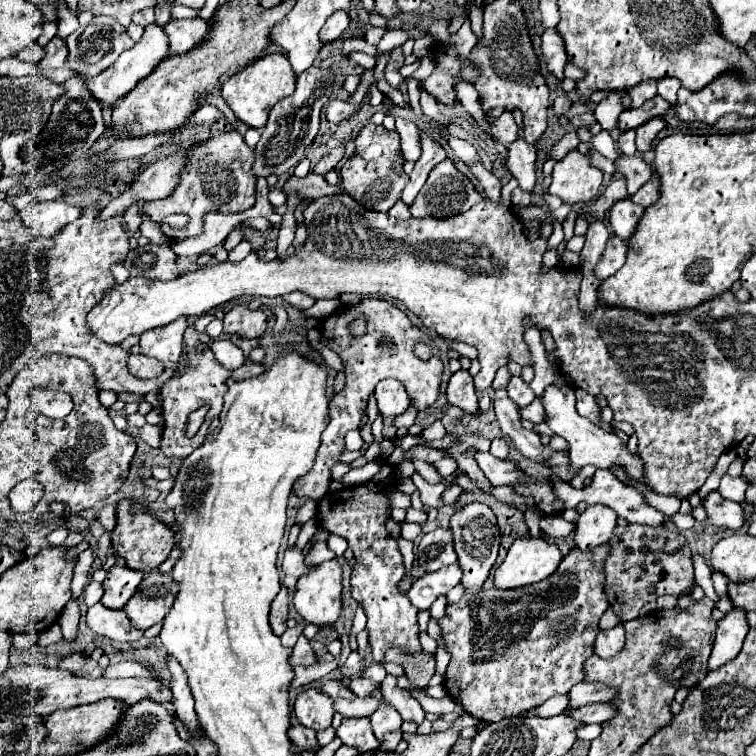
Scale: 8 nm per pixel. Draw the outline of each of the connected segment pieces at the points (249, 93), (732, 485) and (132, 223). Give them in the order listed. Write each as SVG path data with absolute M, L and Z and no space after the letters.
M266 54L254 62L250 62L242 72L236 72L234 78L226 80L222 86L222 96L228 102L228 106L234 110L236 118L242 120L250 128L262 128L268 120L270 108L290 96L296 88L296 74L290 68L290 62L286 60L284 54Z
M728 474L722 476L720 480L720 494L726 500L734 500L734 502L742 502L744 504L744 492L746 492L748 484L740 478L730 478Z
M134 202L123 214L124 222L126 222L128 230L132 230L132 232L136 232L138 226L140 226L140 222L142 222L142 218L138 212L140 212L140 210L138 210L138 204Z

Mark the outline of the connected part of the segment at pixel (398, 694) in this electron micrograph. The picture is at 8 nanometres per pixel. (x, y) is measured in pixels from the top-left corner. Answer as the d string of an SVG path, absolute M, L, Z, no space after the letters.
M386 676L382 680L382 700L392 704L400 712L402 720L416 722L416 724L424 722L424 710L422 710L420 702L416 698L412 698L406 690L398 688L396 676Z

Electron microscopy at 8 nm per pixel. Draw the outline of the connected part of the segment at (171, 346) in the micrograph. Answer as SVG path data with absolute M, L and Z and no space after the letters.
M182 316L174 320L174 324L166 324L166 328L154 328L154 332L146 332L146 336L140 336L142 354L158 358L164 362L166 370L174 368L182 352L182 336L186 326L186 316Z

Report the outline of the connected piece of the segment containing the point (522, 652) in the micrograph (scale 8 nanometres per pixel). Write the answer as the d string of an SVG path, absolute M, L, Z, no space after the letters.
M602 544L602 546L598 546L590 552L582 552L578 548L572 548L570 554L558 566L558 572L554 572L554 576L550 576L550 580L542 580L542 584L528 584L526 588L512 588L512 590L510 588L508 590L502 590L502 588L472 590L472 592L466 592L460 602L446 606L446 616L442 620L438 620L438 624L442 628L442 636L444 636L446 646L448 646L448 652L452 654L452 660L448 664L446 678L444 678L444 688L456 702L462 704L464 712L468 712L470 716L474 716L482 722L498 722L498 720L534 710L556 694L568 694L574 684L584 680L584 662L592 656L594 640L596 640L596 634L600 632L598 620L608 610L608 598L606 598L606 592L604 592L604 558L608 556L606 552L610 552L608 544Z

